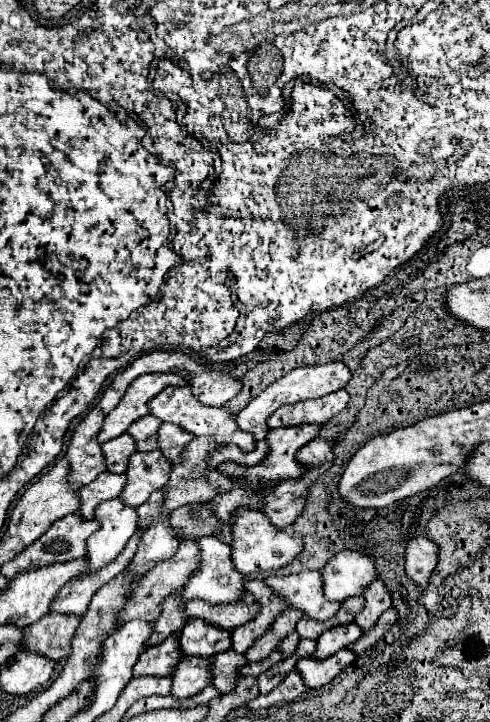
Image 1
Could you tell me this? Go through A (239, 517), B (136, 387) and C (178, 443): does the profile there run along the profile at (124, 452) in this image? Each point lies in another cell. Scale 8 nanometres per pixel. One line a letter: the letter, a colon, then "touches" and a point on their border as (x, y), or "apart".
A: apart
B: touches (113, 437)
C: apart

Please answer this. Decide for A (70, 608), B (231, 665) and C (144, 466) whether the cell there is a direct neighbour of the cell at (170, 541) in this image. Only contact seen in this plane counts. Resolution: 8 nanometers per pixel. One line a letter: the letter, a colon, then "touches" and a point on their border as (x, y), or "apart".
A: touches (136, 549)
B: apart
C: touches (148, 496)

